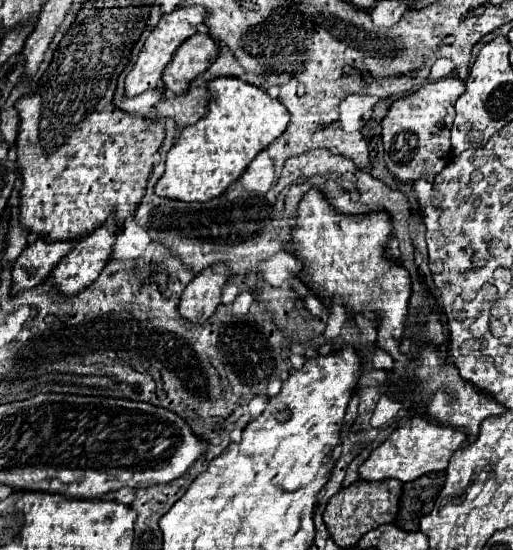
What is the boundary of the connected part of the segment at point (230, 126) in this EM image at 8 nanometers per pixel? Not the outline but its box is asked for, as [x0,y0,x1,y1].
[154,77,290,203]

